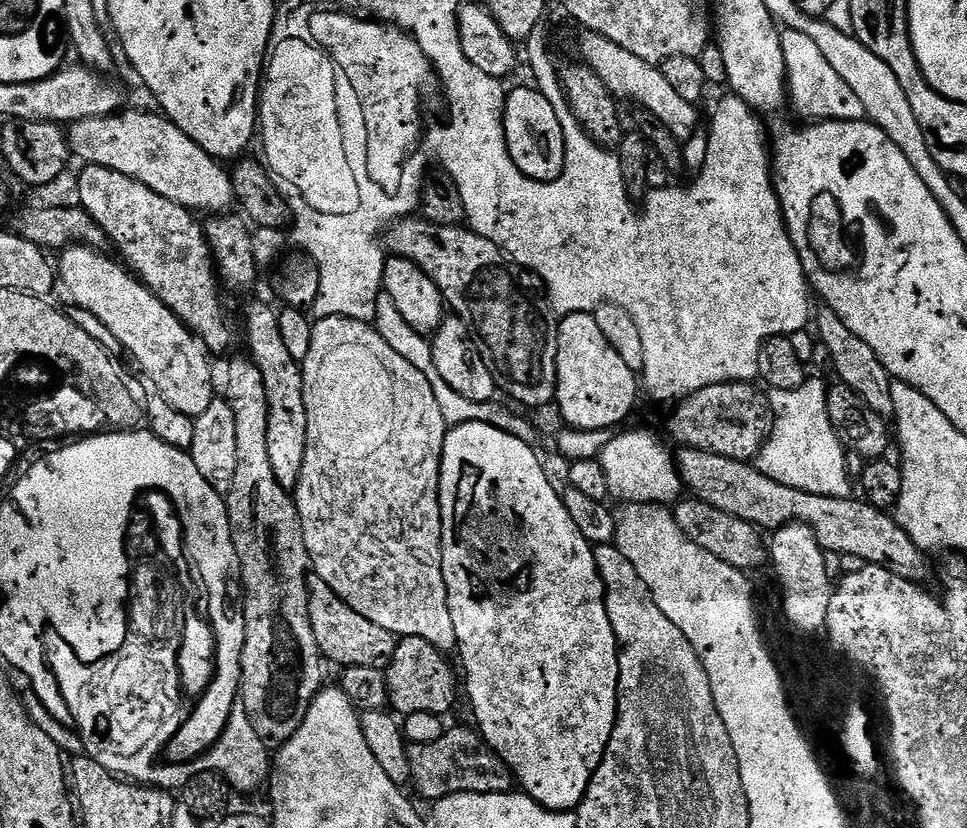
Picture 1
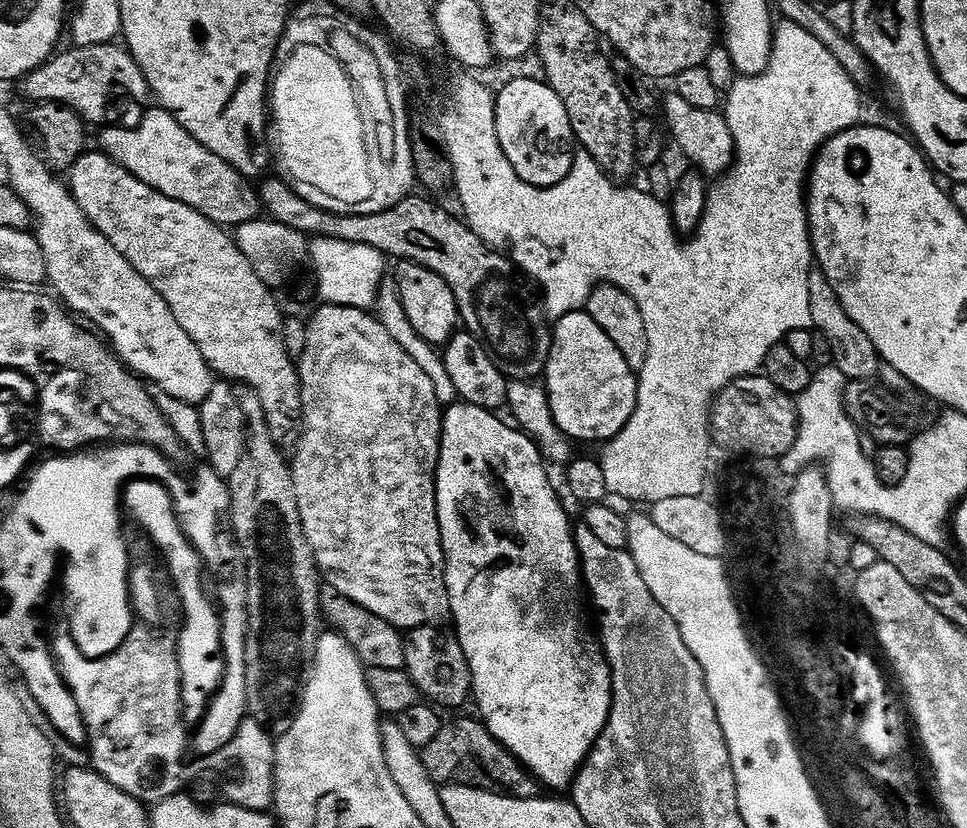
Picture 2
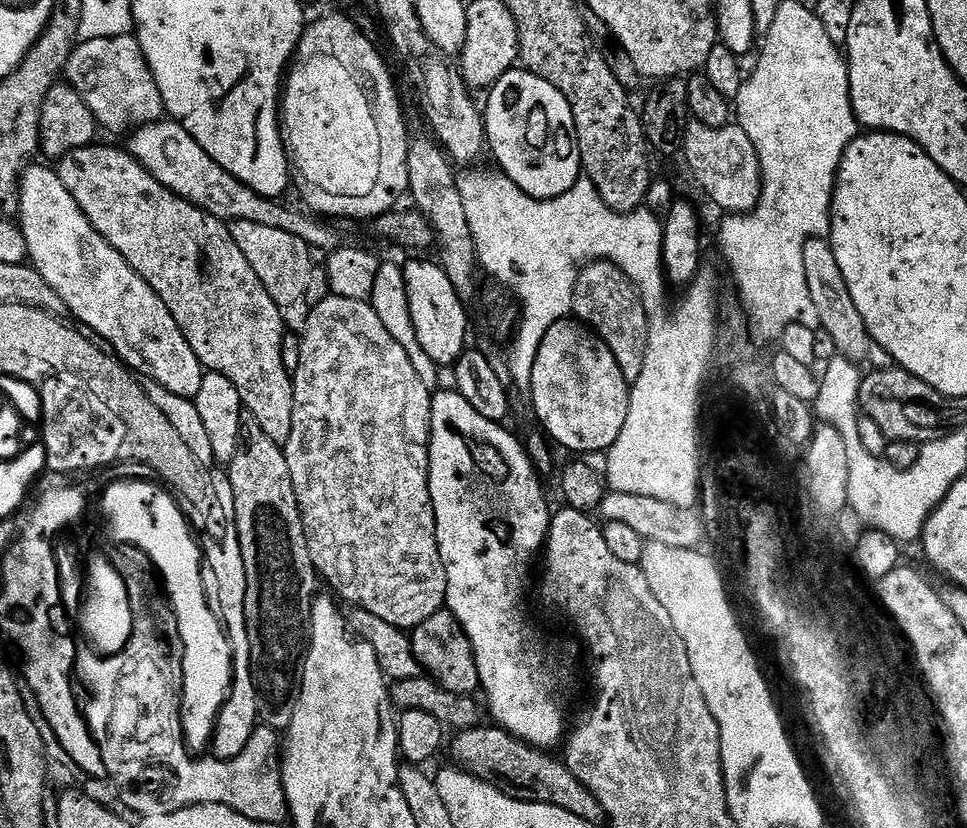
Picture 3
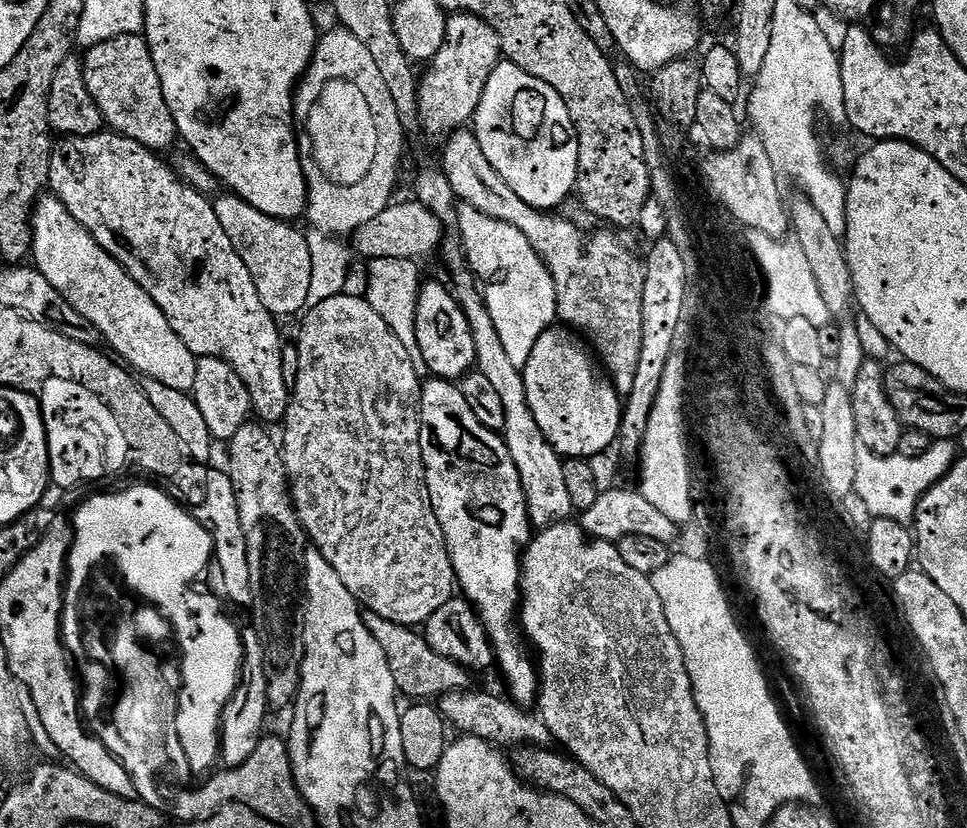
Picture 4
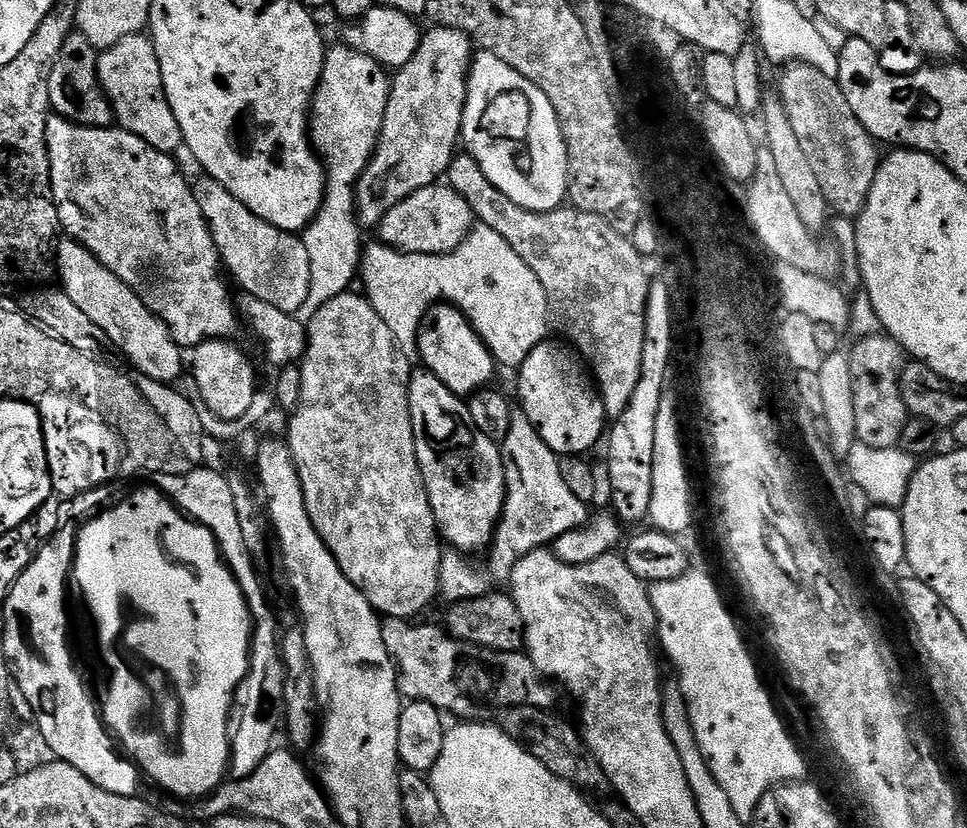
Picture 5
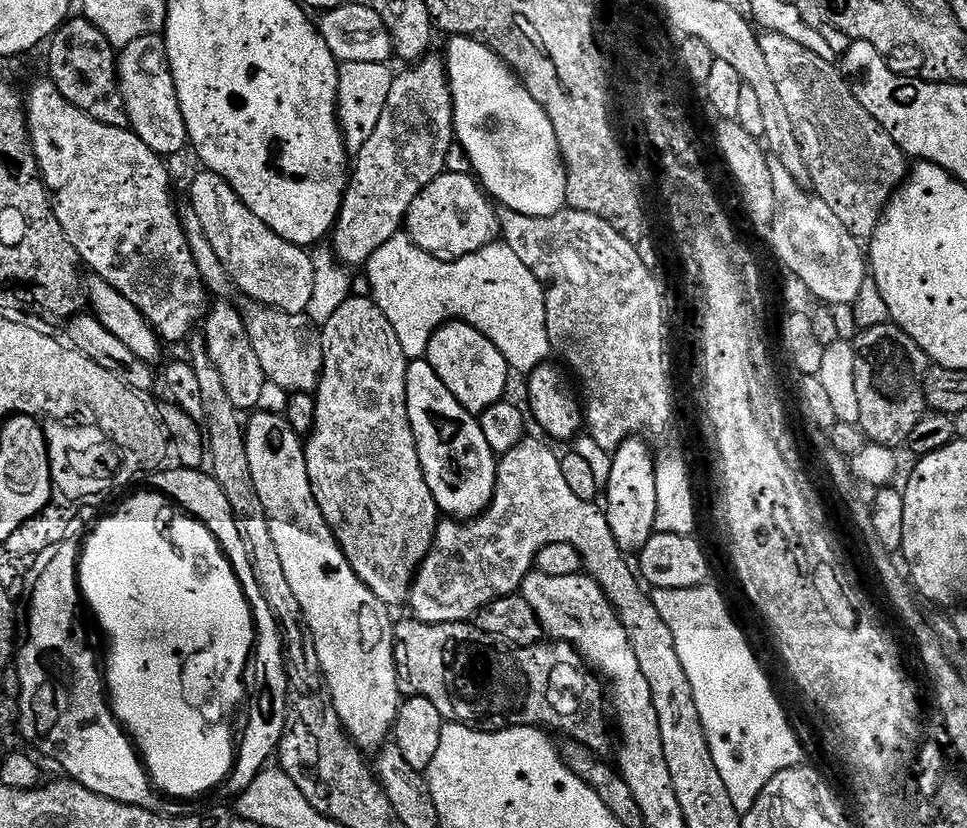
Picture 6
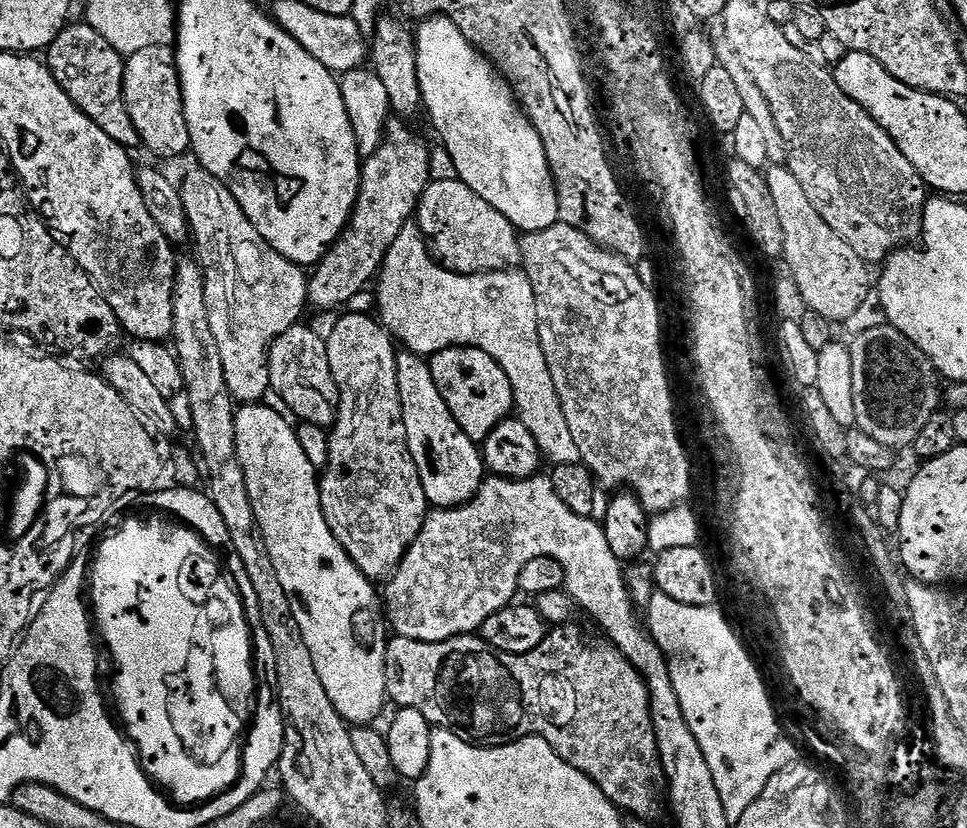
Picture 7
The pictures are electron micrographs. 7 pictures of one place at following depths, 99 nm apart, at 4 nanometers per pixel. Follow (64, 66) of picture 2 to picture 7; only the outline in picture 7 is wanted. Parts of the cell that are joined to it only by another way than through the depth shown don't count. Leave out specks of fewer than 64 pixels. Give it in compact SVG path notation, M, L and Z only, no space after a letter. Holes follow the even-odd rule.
M171 43L150 44L127 57L124 65L124 99L140 136L156 152L189 151L192 135L184 113L180 71Z

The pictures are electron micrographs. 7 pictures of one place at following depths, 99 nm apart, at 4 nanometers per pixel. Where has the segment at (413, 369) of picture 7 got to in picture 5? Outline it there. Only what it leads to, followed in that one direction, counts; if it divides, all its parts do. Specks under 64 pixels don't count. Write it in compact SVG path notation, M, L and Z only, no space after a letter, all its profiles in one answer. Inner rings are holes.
M416 370L410 382L410 418L414 426L414 442L418 454L418 466L422 470L422 478L426 482L426 494L430 498L430 506L434 510L436 527L445 541L448 540L453 549L461 554L472 554L479 548L493 543L496 526L504 512L506 498L506 474L504 473L504 457L497 441L486 438L478 426L474 426L474 418L470 418L467 403L455 396L435 374L427 370Z

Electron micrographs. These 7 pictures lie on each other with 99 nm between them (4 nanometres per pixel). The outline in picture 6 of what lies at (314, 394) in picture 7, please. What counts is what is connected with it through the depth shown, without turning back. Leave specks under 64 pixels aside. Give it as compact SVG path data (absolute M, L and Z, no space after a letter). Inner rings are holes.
M243 294L237 297L234 304L240 310L246 334L250 338L250 346L254 346L254 355L258 357L258 363L262 366L265 381L271 387L273 384L274 387L281 388L284 394L315 393L324 369L321 329L299 312L283 312L281 308L270 308Z

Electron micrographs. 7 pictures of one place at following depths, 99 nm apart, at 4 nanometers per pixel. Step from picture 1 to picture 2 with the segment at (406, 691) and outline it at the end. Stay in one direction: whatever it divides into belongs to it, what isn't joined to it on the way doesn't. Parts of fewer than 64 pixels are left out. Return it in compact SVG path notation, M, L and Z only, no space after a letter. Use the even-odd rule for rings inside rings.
M425 626L411 629L407 633L404 641L403 669L425 701L441 709L460 708L467 700L469 703L472 696L470 666L466 662L466 654L459 638L451 631L443 632L442 629L440 626Z

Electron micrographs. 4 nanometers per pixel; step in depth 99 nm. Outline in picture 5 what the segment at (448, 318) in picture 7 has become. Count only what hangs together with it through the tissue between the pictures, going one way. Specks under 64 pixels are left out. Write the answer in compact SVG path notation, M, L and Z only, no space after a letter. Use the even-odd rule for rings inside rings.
M477 223L462 246L442 256L431 257L432 269L425 274L420 288L408 280L408 253L390 248L383 242L375 243L369 248L367 245L362 252L359 266L359 275L364 276L362 292L374 306L378 318L390 326L390 334L394 334L396 345L408 360L417 359L420 324L424 316L441 301L460 309L475 332L484 339L484 345L491 350L497 365L504 367L505 364L512 370L519 369L530 350L549 335L546 290L542 290L542 282L538 282L538 274L518 258L514 246L510 246L498 230Z

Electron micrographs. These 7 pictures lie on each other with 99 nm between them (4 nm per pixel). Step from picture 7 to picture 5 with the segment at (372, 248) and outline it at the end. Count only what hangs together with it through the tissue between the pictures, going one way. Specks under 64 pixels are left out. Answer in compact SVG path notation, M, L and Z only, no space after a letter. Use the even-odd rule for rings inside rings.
M432 26L421 35L414 58L391 77L386 114L376 155L355 184L356 215L361 229L375 229L398 202L437 183L458 155L468 97L468 72L474 41L457 28Z

